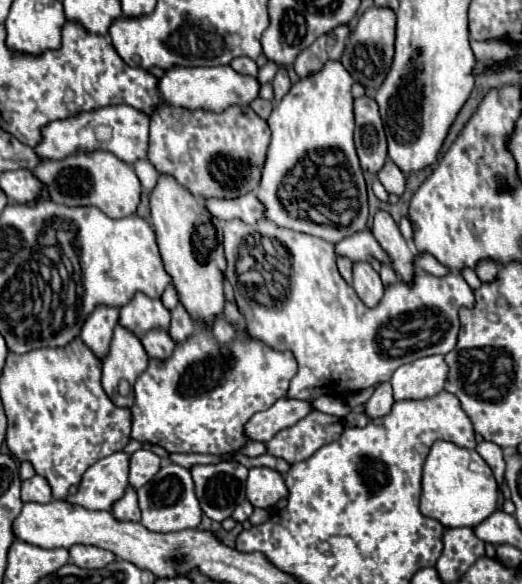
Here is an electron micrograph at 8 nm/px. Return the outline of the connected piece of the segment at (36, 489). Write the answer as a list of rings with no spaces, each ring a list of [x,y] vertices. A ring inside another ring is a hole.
[[[33,476],[31,480],[25,480],[21,486],[21,500],[23,502],[51,502],[51,488],[43,476]]]

